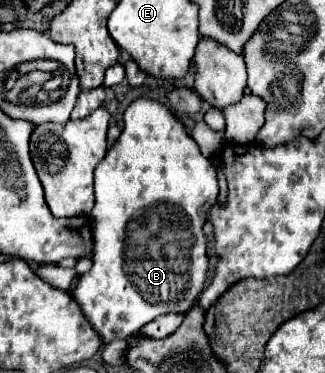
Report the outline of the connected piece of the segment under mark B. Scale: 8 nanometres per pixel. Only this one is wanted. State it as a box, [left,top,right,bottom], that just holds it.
[73,99,219,343]

